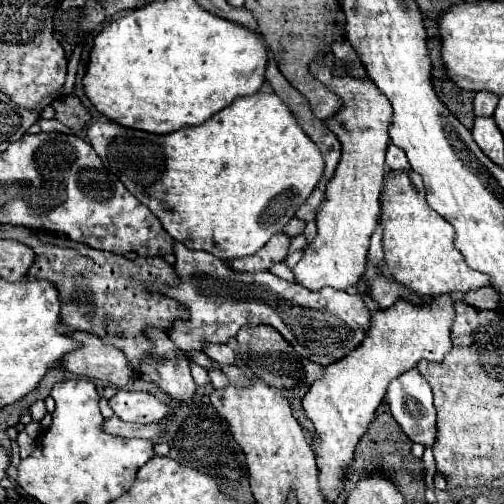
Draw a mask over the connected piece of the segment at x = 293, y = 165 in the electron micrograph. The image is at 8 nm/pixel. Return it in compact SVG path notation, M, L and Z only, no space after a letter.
M255 93L235 99L227 109L203 125L185 127L167 135L155 135L123 127L111 119L93 121L87 139L103 165L161 221L165 231L191 249L201 249L233 261L259 251L273 235L281 233L295 211L307 201L323 177L325 161L317 145L307 137L295 115L275 93Z

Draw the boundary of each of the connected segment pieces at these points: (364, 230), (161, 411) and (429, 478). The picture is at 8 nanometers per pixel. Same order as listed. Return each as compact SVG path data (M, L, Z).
M327 55L311 63L313 75L325 83L333 93L343 99L343 109L335 117L327 119L327 127L339 137L343 155L335 169L333 179L327 183L325 203L317 213L317 237L305 247L303 259L293 267L295 283L307 287L309 291L319 291L323 287L333 287L345 291L353 287L367 267L369 239L381 215L379 197L383 189L385 175L385 151L389 145L389 125L393 109L383 93L369 79L359 79L353 75L335 77Z
M117 391L115 397L109 399L109 405L117 417L133 423L159 423L169 415L169 405L157 395L145 391Z
M425 448L423 455L423 467L425 467L425 483L433 487L433 475L435 475L435 459L433 459L432 448Z

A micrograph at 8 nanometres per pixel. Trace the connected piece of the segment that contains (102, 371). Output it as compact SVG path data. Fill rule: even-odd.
M73 331L69 335L75 337L83 347L63 359L67 371L87 379L109 381L117 387L125 387L141 377L139 369L131 367L127 357L113 345L105 345L101 337L83 331Z

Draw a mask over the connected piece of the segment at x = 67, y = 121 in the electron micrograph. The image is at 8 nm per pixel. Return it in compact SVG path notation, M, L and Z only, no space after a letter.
M67 95L67 97L63 97L63 99L55 99L53 107L55 107L55 111L57 111L55 117L57 117L63 125L71 127L73 131L79 131L79 129L87 127L87 123L89 123L89 113L87 113L87 109L81 105L79 97Z

